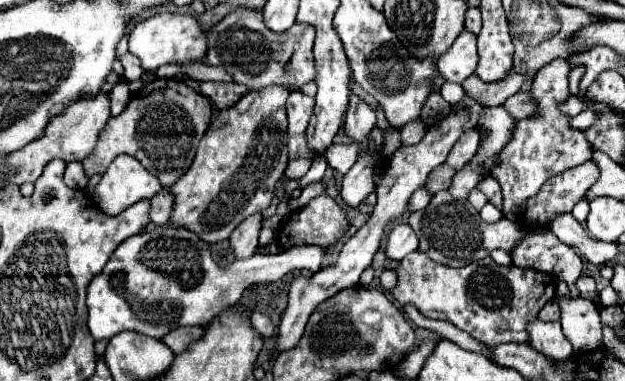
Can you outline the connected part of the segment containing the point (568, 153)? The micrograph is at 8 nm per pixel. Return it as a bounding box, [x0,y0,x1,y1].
[490,59,594,223]

